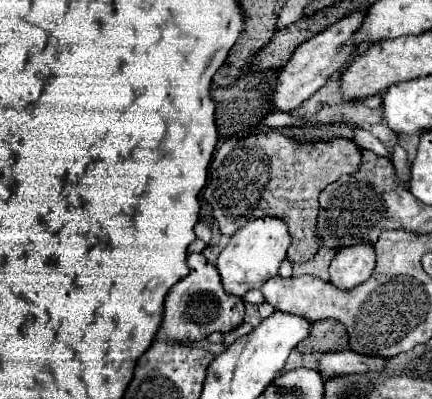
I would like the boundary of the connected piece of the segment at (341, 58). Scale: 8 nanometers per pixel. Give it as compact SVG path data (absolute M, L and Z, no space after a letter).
M341 20L337 24L333 24L331 28L319 32L317 36L309 38L305 44L301 44L293 52L291 60L281 68L281 72L277 76L277 82L275 82L275 88L273 88L273 94L271 94L271 104L281 112L291 112L303 100L313 96L335 72L339 72L343 68L345 60L353 52L355 52L355 46L349 42Z

